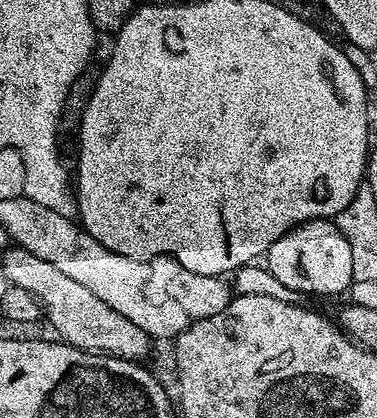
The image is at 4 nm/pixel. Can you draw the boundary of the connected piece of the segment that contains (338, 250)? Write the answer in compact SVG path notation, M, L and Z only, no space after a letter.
M329 219L308 220L284 233L267 250L264 267L284 286L303 294L311 292L314 296L334 296L337 292L345 293L354 283L352 274L352 250L344 242L337 223Z

